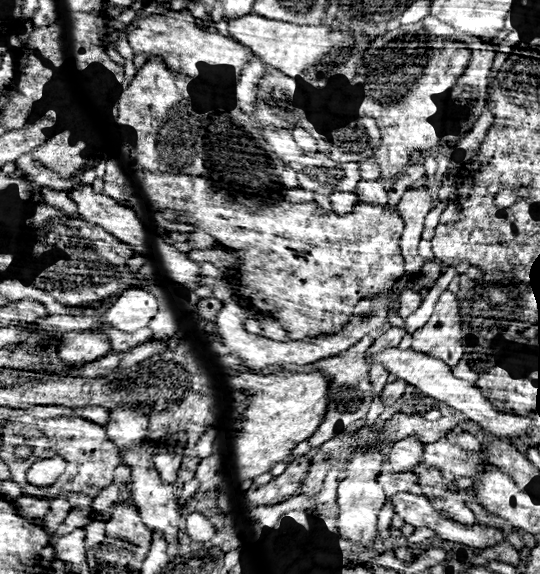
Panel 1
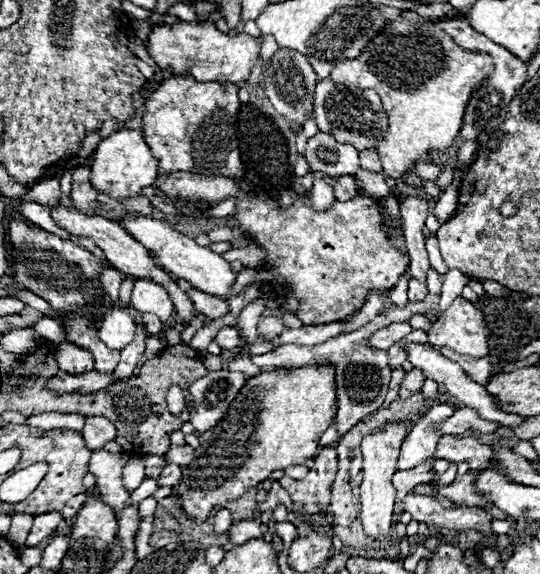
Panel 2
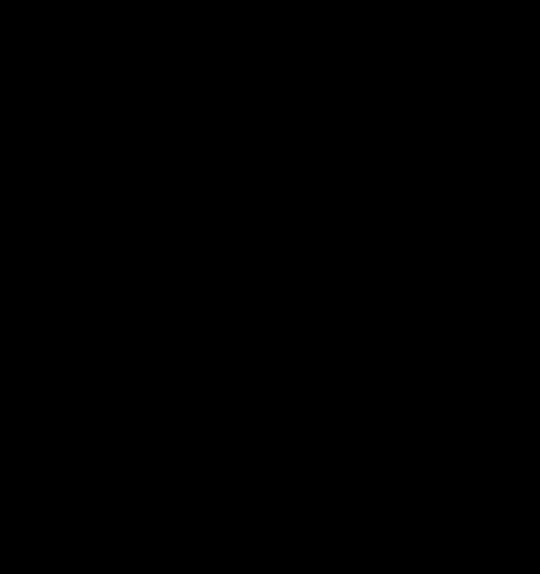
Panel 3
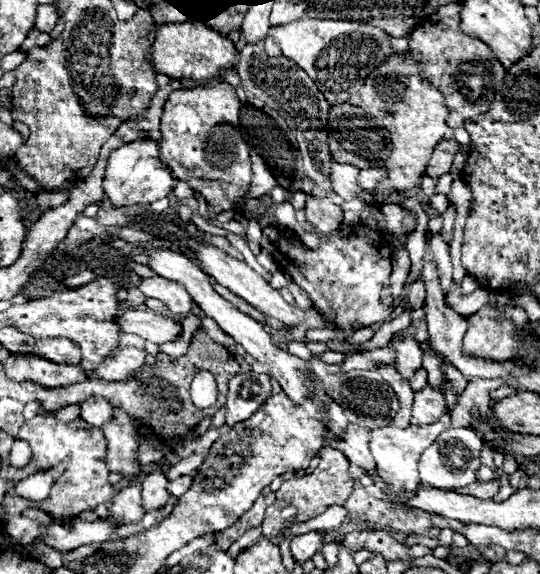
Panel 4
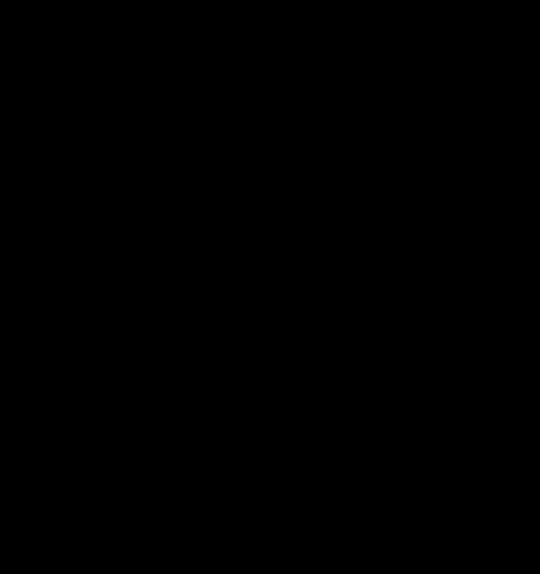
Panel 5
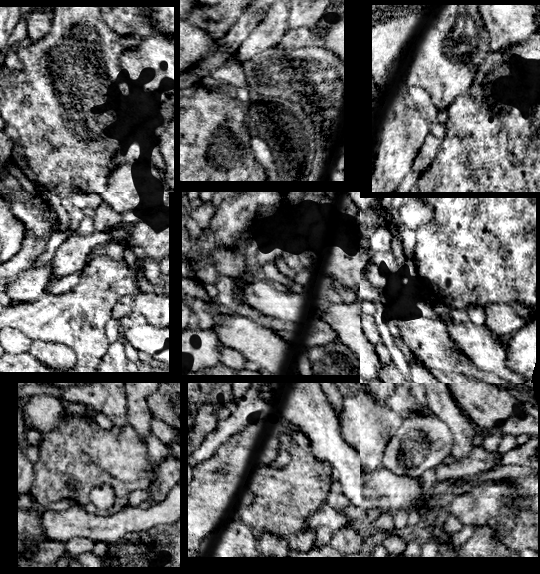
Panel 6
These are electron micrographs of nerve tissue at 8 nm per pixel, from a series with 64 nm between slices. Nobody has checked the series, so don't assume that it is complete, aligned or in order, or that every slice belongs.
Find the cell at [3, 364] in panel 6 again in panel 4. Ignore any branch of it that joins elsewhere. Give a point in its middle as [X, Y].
[31, 367]

